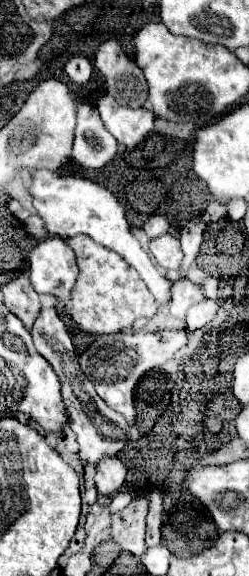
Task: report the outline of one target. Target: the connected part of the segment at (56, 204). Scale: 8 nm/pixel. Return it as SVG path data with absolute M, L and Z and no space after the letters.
M39 169L33 175L31 195L33 195L33 205L39 213L39 217L45 221L45 227L51 235L75 237L79 233L85 233L95 243L119 253L131 267L135 267L141 273L141 277L155 275L155 267L153 267L147 251L141 249L139 241L133 237L133 233L129 229L121 203L105 187L101 187L95 181L85 179L85 177L63 177L53 171Z

